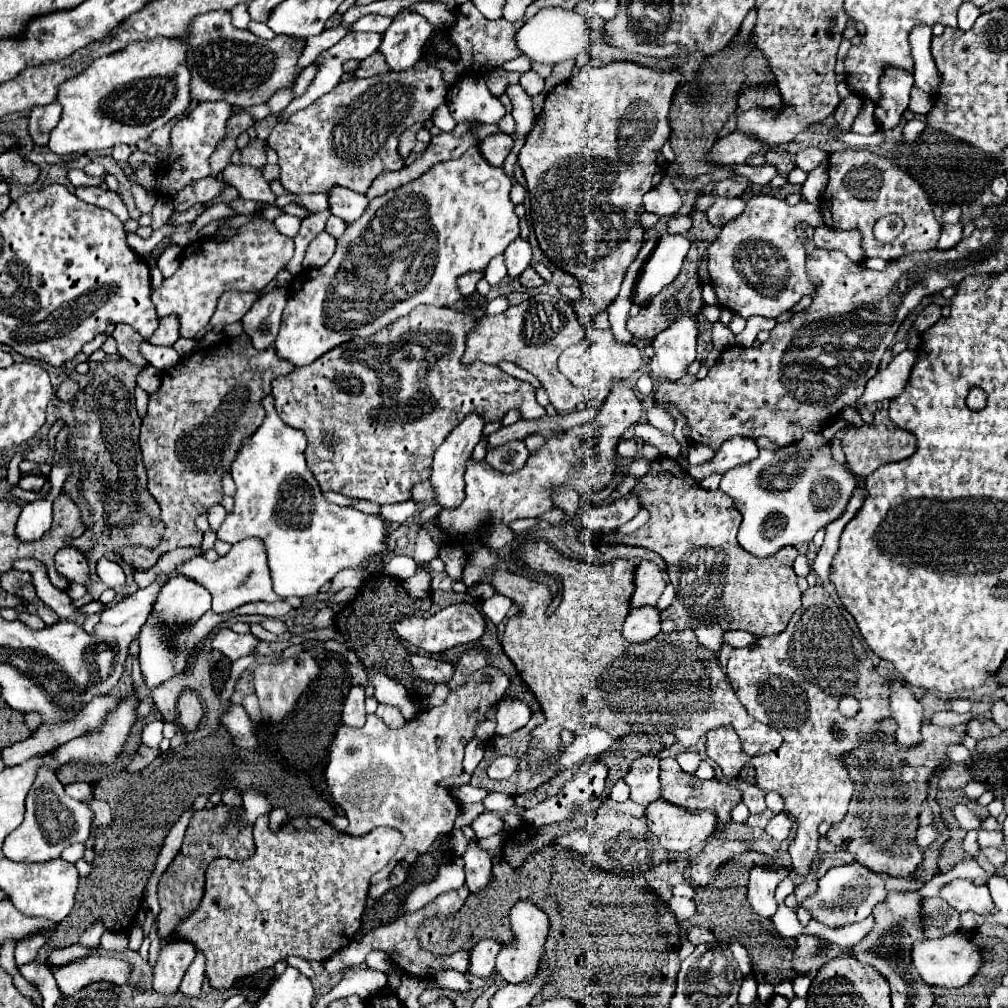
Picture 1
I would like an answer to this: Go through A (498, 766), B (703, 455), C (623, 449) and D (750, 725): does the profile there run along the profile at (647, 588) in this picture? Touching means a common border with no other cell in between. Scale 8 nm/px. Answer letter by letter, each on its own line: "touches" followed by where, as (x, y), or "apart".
A: apart
B: apart
C: apart
D: touches (634, 587)

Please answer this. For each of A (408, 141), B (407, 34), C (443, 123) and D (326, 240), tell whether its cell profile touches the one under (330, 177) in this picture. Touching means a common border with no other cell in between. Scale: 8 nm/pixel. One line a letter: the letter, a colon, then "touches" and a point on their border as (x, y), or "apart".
A: touches (400, 136)
B: touches (407, 67)
C: touches (436, 108)
D: apart

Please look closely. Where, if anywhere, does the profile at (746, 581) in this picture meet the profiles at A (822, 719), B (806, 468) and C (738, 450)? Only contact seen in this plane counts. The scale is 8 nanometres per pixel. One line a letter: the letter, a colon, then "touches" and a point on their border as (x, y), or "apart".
A: touches (788, 622)
B: touches (738, 528)
C: touches (693, 477)

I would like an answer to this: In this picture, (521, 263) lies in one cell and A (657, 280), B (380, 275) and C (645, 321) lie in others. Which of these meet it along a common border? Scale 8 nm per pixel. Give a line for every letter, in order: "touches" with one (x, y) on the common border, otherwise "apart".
A: apart
B: touches (509, 243)
C: apart

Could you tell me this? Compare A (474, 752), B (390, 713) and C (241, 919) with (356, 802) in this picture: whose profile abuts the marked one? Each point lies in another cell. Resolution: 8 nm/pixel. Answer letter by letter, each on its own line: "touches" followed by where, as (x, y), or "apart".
A: touches (463, 754)
B: touches (387, 725)
C: touches (371, 831)

